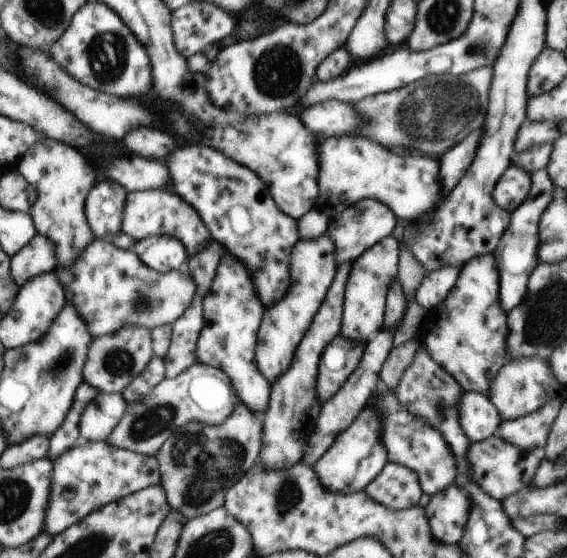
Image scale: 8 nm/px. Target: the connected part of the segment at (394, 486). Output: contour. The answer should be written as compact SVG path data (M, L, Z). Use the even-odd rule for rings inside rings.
M387 462L364 492L393 511L409 510L422 496L418 474L398 463Z

